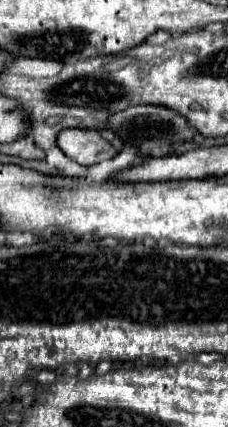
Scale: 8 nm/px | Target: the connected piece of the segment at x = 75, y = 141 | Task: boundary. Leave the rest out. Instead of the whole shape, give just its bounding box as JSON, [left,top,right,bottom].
[57,129,117,167]

